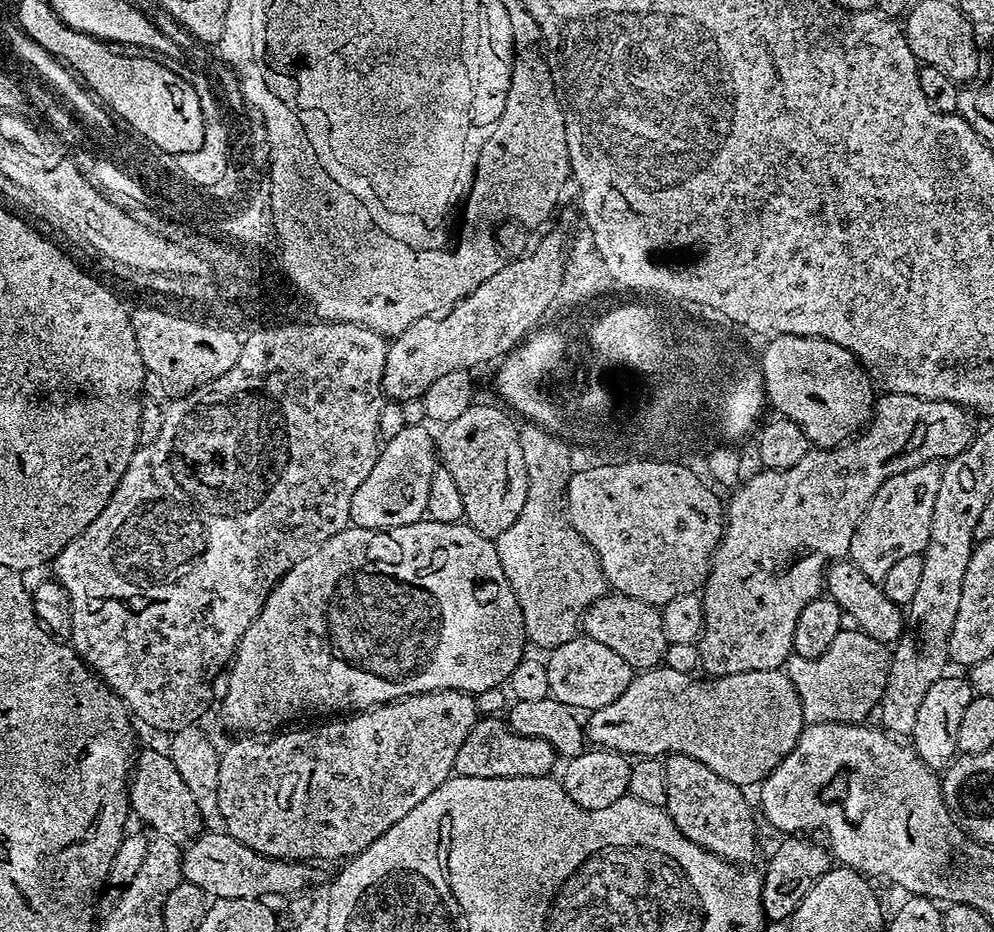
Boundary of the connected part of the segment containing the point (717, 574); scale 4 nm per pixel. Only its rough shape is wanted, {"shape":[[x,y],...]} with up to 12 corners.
{"shape":[[877,395],[851,440],[735,489],[700,668],[783,669],[878,486],[970,446],[969,409]]}

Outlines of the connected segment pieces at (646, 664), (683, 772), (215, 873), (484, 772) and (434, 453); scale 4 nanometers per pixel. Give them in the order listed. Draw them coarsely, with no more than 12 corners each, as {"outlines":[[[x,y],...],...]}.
{"outlines":[[[605,594],[583,635],[655,668],[669,646],[657,605]],[[681,752],[664,808],[690,842],[737,866],[755,854],[745,789]],[[223,830],[183,849],[183,879],[205,896],[291,898],[327,867],[275,860]],[[477,719],[454,758],[457,776],[546,776],[550,742]],[[424,424],[383,441],[354,490],[355,527],[425,519],[438,444]]]}

